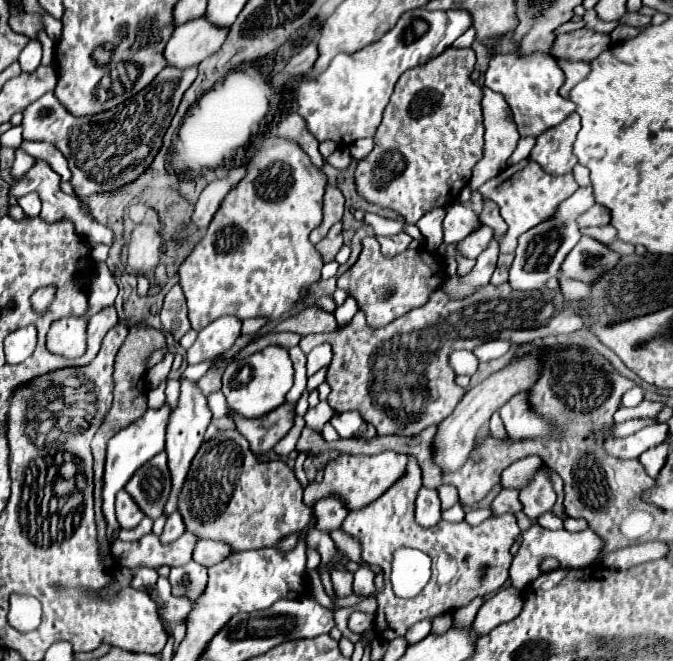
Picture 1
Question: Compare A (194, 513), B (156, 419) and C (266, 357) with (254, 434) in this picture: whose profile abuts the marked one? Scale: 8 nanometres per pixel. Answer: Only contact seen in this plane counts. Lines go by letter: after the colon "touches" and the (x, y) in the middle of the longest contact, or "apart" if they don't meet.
A: touches (247, 440)
B: apart
C: touches (261, 415)

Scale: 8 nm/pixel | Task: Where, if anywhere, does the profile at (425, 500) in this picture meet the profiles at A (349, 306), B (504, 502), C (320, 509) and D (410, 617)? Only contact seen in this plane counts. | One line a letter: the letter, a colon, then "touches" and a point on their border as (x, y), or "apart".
A: apart
B: apart
C: apart
D: touches (413, 513)

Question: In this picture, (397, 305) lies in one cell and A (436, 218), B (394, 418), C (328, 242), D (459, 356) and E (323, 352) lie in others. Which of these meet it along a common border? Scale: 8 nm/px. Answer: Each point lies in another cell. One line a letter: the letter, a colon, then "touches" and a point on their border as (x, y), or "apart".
A: touches (430, 249)
B: touches (397, 317)
C: apart
D: apart
E: apart

